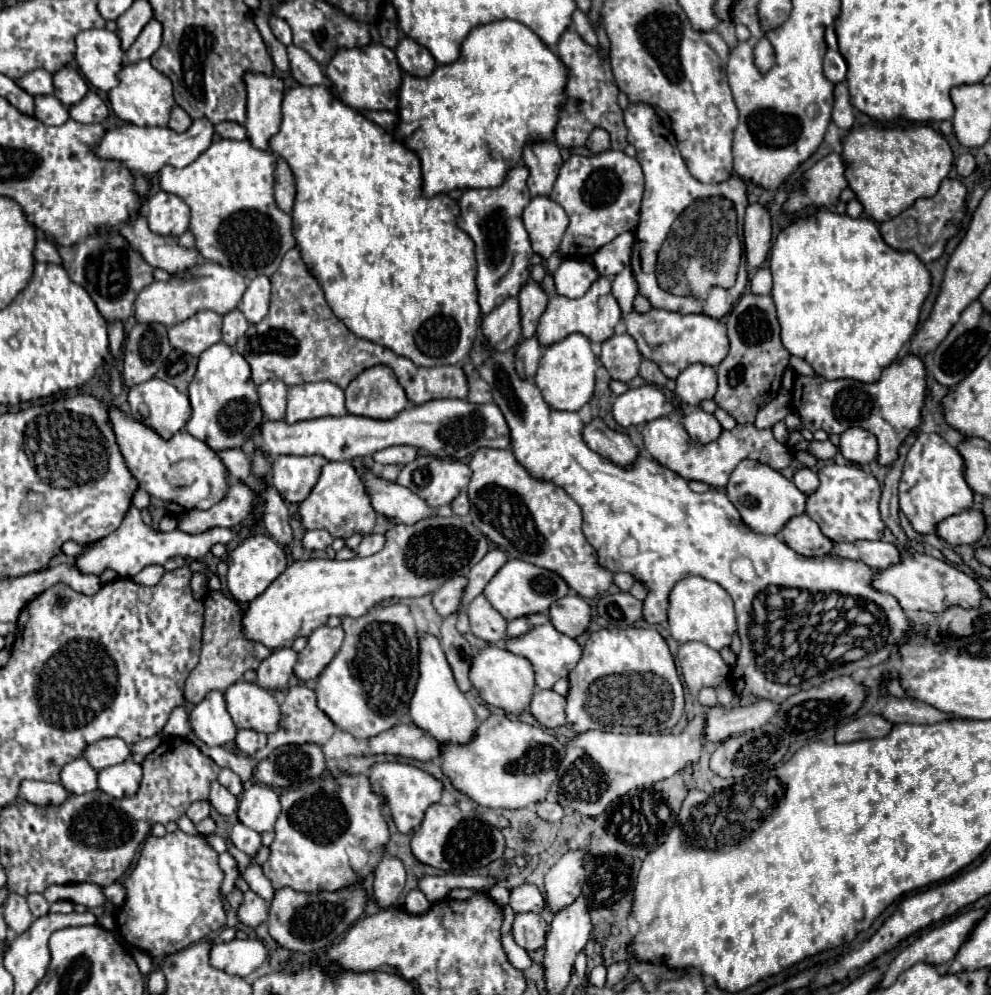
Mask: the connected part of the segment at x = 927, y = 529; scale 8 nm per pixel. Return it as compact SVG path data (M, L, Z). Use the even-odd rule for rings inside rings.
M919 434L911 446L899 482L899 508L917 534L935 532L935 524L973 506L973 490L965 480L963 456L939 434Z

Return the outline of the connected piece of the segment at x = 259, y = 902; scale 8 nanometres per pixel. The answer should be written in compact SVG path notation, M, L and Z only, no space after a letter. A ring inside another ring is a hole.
M247 890L243 894L243 902L237 910L237 916L245 926L255 928L267 920L267 902L259 894L255 894L253 890Z

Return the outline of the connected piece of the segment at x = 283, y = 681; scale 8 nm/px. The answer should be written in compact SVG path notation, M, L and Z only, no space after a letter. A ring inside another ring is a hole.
M281 648L261 662L257 668L257 684L273 694L287 690L297 664L297 652L291 648Z

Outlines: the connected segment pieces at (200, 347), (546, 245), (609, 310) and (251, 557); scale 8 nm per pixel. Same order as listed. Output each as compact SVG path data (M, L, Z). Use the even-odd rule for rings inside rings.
M203 310L193 314L191 318L171 326L169 342L177 350L185 350L187 354L199 356L205 348L217 344L221 340L221 316L211 310Z
M541 196L533 198L525 208L523 224L529 232L533 252L547 260L553 252L559 250L569 220L557 202L553 202L549 196Z
M601 276L601 280L597 280L581 298L565 298L559 294L553 294L549 298L547 310L543 312L543 316L539 318L537 324L537 340L541 346L551 346L563 338L567 338L573 332L583 334L585 338L589 338L591 342L605 342L615 334L615 326L621 320L621 310L619 304L615 300L615 296L611 294L611 282Z
M253 534L241 540L233 550L229 550L227 564L229 564L229 574L227 574L229 592L237 602L251 602L287 568L287 554L271 536Z

